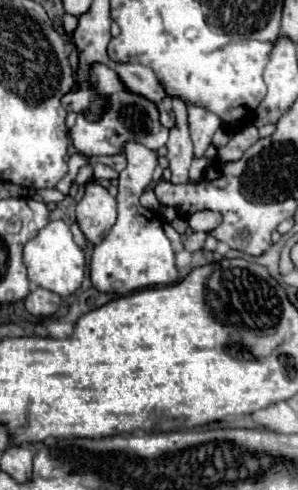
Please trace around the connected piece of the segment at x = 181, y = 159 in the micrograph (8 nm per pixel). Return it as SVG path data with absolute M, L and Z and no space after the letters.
M172 99L174 113L176 113L176 127L170 129L170 139L166 143L168 147L168 161L172 171L172 183L186 183L188 181L188 169L194 159L192 153L192 139L188 133L188 115L186 115L186 103L182 99Z

